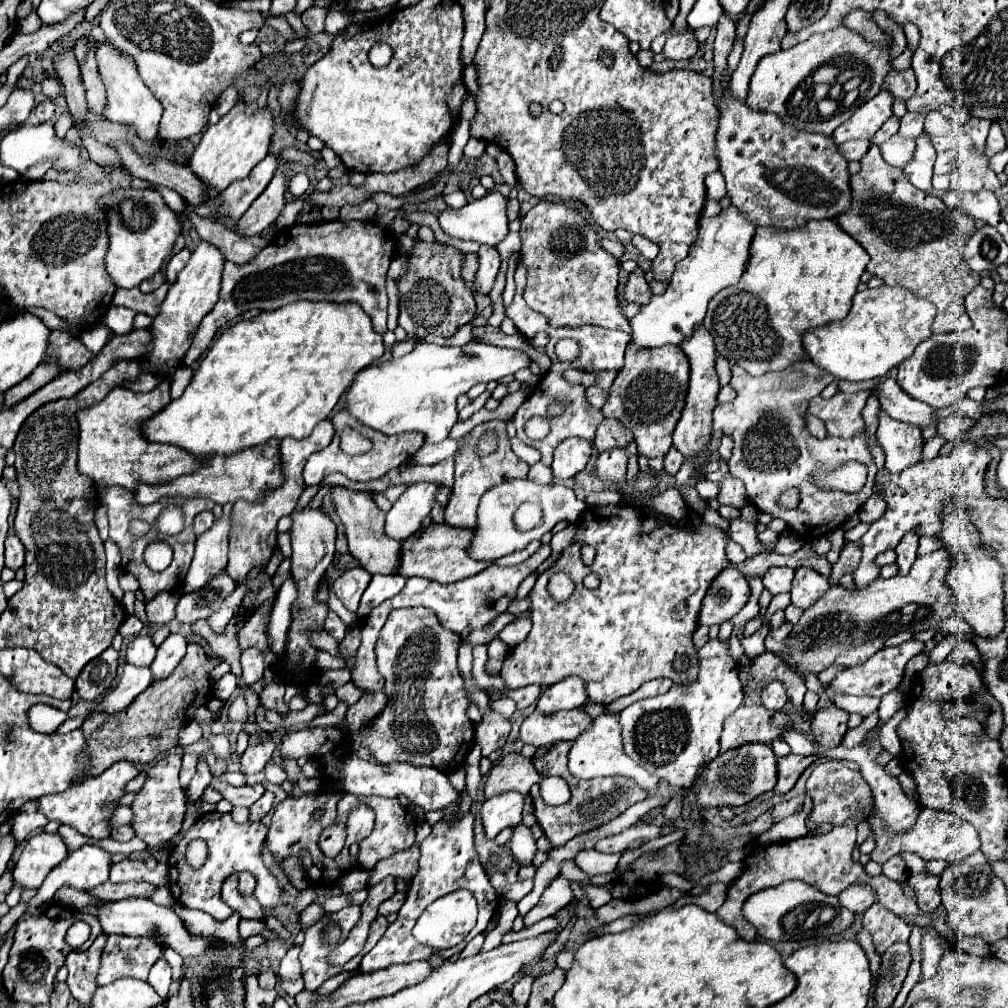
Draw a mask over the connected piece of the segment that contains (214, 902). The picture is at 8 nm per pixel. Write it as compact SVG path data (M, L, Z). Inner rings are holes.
M208 813L202 815L192 829L186 833L186 837L170 851L168 859L168 875L170 875L170 891L178 903L190 909L200 909L208 915L212 915L216 921L224 921L232 915L232 909L222 903L220 899L220 887L224 879L230 873L240 873L240 871L250 871L256 877L257 886L254 896L265 908L274 908L281 897L284 897L284 889L280 887L280 881L264 867L262 863L262 849L264 849L264 839L266 839L268 827L262 823L244 823L238 825L230 813ZM192 839L204 839L208 845L208 857L202 867L192 869L186 859L186 845Z

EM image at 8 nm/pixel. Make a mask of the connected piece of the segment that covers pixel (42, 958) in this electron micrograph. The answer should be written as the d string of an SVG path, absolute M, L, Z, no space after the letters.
M56 901L48 903L44 909L40 909L38 915L24 913L16 921L16 937L14 945L10 949L10 959L2 973L2 985L12 1001L28 1001L32 1005L38 1005L40 1001L48 1001L52 989L54 989L54 975L64 965L64 959L70 951L74 951L66 941L64 935L68 927L76 921L84 919L92 927L90 939L96 939L102 933L100 921L96 915L88 915L70 907L64 907Z

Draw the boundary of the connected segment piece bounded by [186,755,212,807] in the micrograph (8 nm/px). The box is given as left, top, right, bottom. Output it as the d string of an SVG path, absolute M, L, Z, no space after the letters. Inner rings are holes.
M202 755L202 757L200 757L200 761L198 761L196 775L194 775L194 779L190 781L190 785L188 785L188 793L186 793L186 807L192 807L192 805L202 797L204 789L206 789L206 787L208 787L208 783L210 783L210 777L212 777L212 773L210 773L210 769L208 769L206 761L204 761L204 755Z

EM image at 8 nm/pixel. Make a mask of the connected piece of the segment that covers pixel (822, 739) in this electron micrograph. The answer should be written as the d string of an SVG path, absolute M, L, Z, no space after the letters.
M836 705L818 710L822 711L816 711L811 721L811 730L816 742L820 742L822 747L838 745L848 727L848 713L838 709Z

